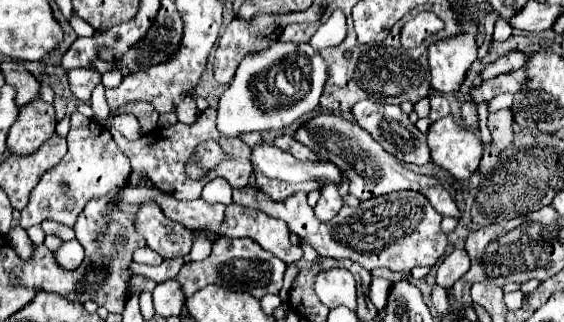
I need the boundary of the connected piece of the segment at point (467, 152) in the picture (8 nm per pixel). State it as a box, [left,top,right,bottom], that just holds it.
[426,116,480,180]

